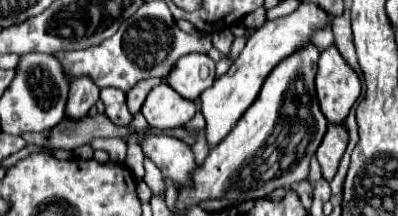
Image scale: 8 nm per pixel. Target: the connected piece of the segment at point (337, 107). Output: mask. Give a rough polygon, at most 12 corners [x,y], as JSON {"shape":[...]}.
{"shape":[[326,49],[316,97],[326,121],[342,123],[360,97],[358,75]]}

